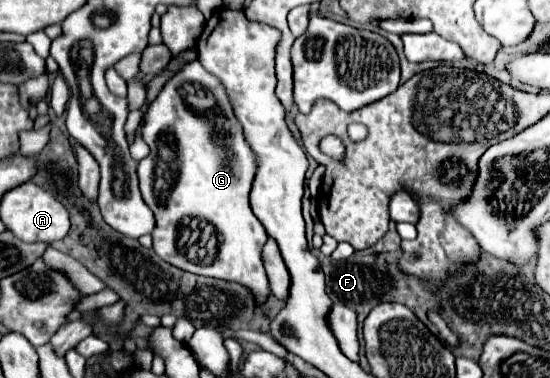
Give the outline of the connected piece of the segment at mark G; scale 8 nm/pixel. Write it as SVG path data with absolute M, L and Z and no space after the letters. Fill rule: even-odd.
M197 60L187 64L149 104L141 128L141 138L151 150L149 156L139 162L137 174L143 200L155 216L155 230L151 234L153 250L165 262L185 272L239 282L253 290L257 302L265 302L269 284L261 262L261 248L267 242L267 232L249 206L249 192L257 172L257 156L253 156L243 136L243 128L233 116L225 86L217 80L217 76L205 72ZM185 82L201 84L212 92L219 113L197 116L191 112L179 94ZM218 116L231 120L229 143L214 133L213 119ZM225 148L233 152L233 160L225 160ZM185 216L189 216L191 228L185 228L179 240L177 226Z

